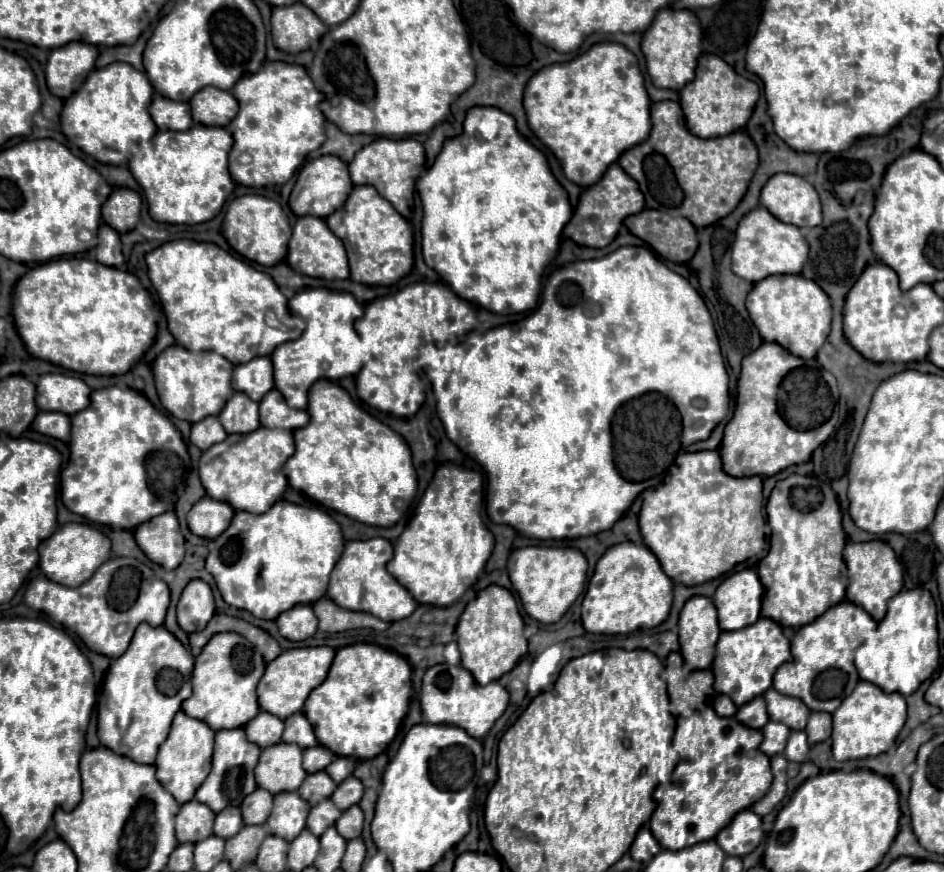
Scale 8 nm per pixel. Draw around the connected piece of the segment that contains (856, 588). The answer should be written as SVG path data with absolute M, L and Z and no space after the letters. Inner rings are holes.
M848 542L844 548L844 562L848 568L848 590L846 600L864 608L876 622L880 622L886 614L888 600L902 590L902 566L896 560L894 550L886 542Z

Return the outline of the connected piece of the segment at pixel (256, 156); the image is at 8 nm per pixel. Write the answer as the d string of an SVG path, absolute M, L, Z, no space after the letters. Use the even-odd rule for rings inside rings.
M266 62L260 72L242 76L232 88L232 94L240 104L236 118L226 126L234 138L228 164L234 182L250 188L286 184L302 166L306 156L326 140L326 118L320 112L324 96L314 88L302 66L284 62ZM242 154L250 156L246 164L238 162Z

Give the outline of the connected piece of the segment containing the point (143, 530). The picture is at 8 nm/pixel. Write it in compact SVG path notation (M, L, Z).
M164 512L160 516L154 516L152 520L140 524L136 530L134 530L134 538L136 538L136 544L140 546L140 550L156 564L160 564L162 568L166 570L174 570L180 566L180 562L184 560L184 536L180 534L180 526L178 526L178 520L176 520L176 514L174 512Z

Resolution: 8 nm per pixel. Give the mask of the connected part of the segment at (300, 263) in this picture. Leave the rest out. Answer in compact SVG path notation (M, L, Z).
M302 216L296 220L286 262L294 272L300 272L300 274L306 274L312 278L322 278L322 280L348 278L348 258L344 252L344 244L340 244L340 240L336 240L336 236L332 236L326 222L316 216Z

